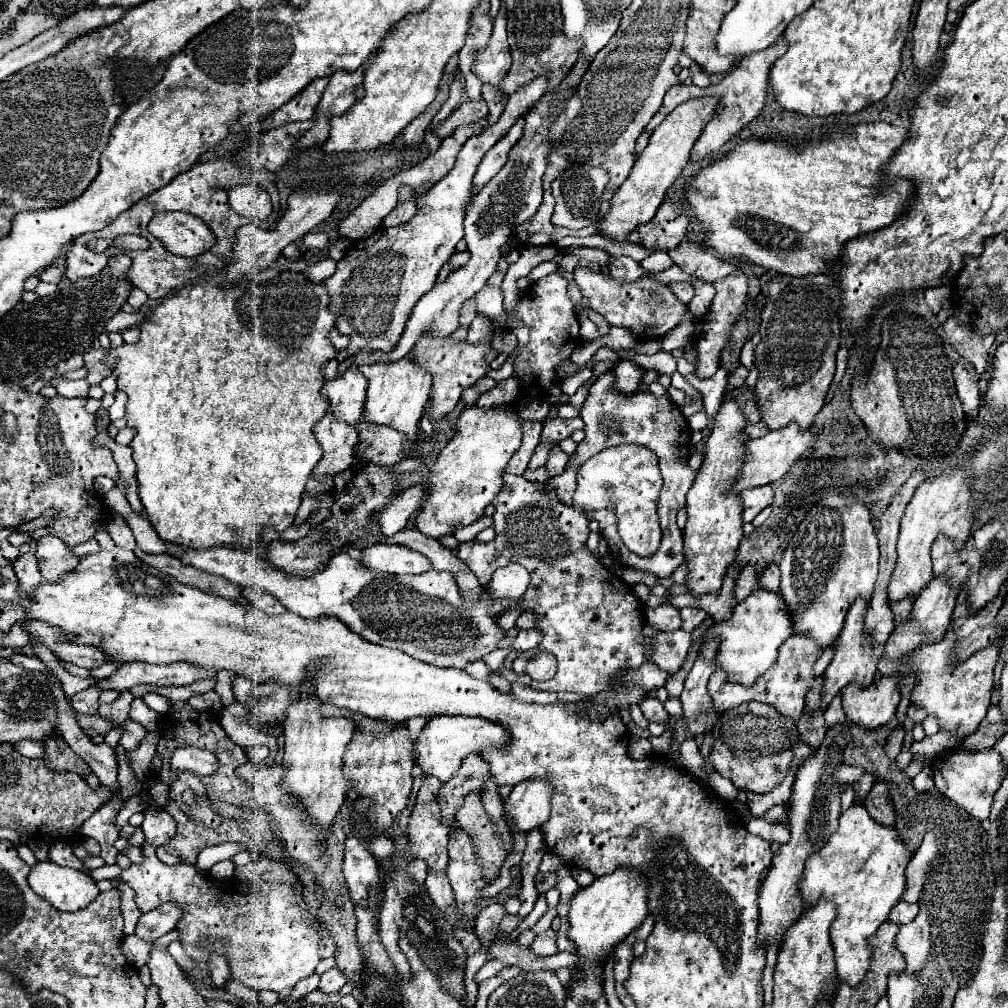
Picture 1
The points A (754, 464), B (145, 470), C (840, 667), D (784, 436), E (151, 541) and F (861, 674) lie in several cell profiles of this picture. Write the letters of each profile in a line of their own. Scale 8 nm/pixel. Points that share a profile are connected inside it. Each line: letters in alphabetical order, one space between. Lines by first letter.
A D
B
C F
E

